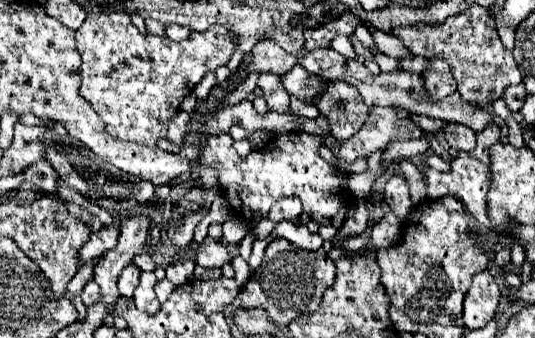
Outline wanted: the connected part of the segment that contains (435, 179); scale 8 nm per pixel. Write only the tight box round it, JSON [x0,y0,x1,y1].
[425,124,500,228]

